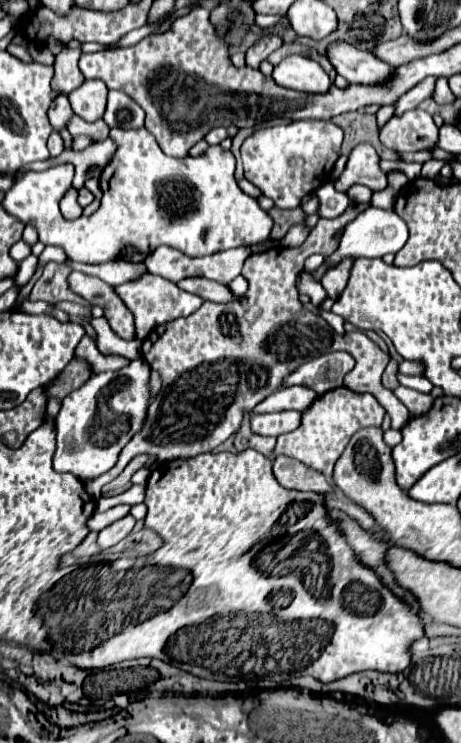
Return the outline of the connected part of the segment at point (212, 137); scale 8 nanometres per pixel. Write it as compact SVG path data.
M229 126L229 128L213 128L213 130L205 136L205 140L207 140L209 144L219 144L221 140L225 140L225 138L233 136L235 132L237 132L237 128L235 128L235 126Z

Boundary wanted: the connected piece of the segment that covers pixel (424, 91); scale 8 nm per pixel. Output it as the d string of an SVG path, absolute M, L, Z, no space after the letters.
M433 76L431 78L425 78L415 88L411 88L407 94L403 94L393 104L393 108L395 108L395 114L393 116L401 116L403 112L417 108L421 102L427 100L427 98L431 98L433 96L433 88L435 88L435 82L437 82L437 78L433 78Z

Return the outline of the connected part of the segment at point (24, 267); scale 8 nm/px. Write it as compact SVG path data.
M31 254L31 256L27 256L27 258L19 264L19 272L17 272L15 284L17 284L17 286L25 286L25 284L31 280L35 268L37 268L37 256Z

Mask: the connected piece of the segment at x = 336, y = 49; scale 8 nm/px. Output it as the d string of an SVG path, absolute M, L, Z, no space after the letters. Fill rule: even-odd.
M335 42L327 52L337 74L349 84L381 86L395 76L395 68L391 64L379 60L373 52L357 50L347 42Z

